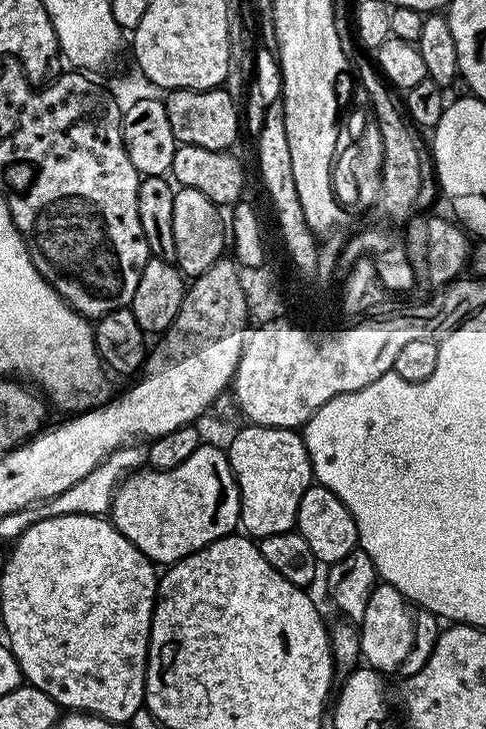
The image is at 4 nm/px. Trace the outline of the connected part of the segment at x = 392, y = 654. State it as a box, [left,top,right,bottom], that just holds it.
[358,582,440,677]

